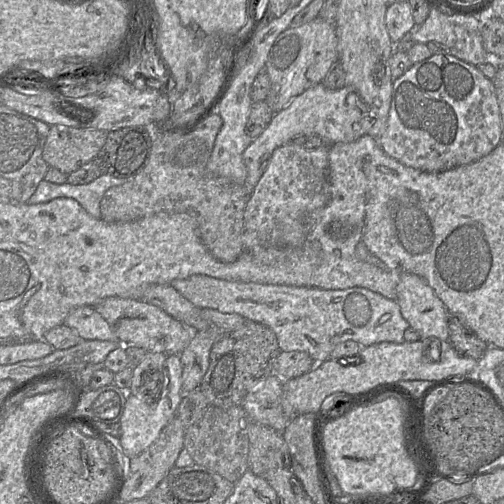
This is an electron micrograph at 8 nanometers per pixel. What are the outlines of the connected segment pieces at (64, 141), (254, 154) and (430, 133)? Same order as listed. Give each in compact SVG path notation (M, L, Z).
M50 126L43 147L43 159L49 167L69 175L96 157L107 135L104 130Z
M316 84L295 97L279 112L274 113L263 132L251 141L243 152L247 169L245 184L253 191L263 175L275 149L302 136L319 136L329 144L349 143L368 134L371 112L356 90L349 86L332 90Z
M434 53L394 80L386 129L378 138L390 157L425 172L473 163L503 142L502 121L492 80L474 65Z

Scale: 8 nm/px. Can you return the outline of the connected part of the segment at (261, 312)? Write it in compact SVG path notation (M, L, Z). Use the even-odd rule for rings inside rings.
M192 275L184 279L176 279L170 285L196 307L211 308L223 313L235 313L247 321L258 322L269 327L275 332L282 352L306 352L315 363L328 359L334 347L347 340L356 341L362 347L382 342L403 343L405 342L404 332L409 328L409 323L402 316L396 300L388 299L377 292L361 287L326 290L316 287L229 281L206 275Z

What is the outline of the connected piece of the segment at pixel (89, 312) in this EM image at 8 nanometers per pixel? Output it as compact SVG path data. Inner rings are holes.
M79 306L70 311L64 324L75 330L83 340L118 341L104 317L93 306Z

